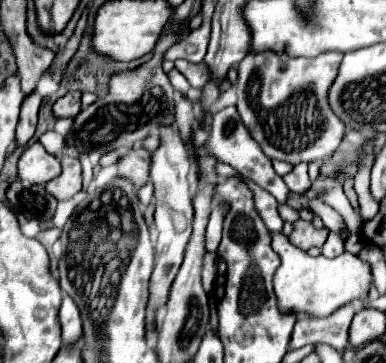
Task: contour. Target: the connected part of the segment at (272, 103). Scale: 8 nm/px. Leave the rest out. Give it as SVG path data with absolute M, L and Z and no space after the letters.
M325 52L317 58L247 54L239 64L237 112L261 150L283 162L313 162L329 158L341 144L345 126L333 116L325 92L337 76L343 54Z

